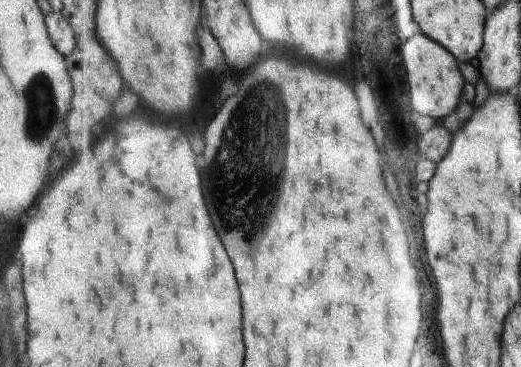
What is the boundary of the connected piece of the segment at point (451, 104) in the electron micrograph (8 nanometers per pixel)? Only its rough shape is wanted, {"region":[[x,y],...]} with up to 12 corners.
{"region":[[423,32],[404,45],[413,106],[454,114],[466,78],[460,62]]}

